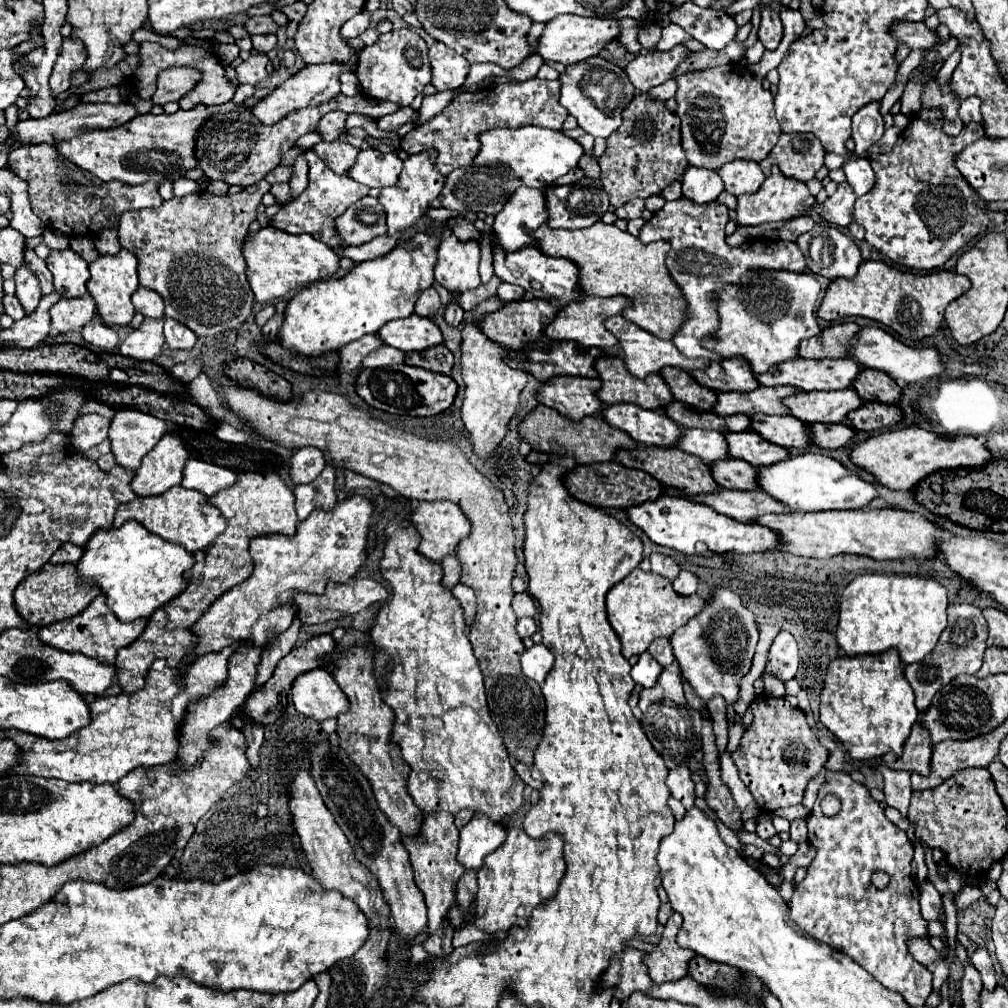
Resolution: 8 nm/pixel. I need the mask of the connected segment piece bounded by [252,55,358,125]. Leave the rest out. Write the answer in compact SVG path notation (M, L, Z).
M354 55L352 61L348 61L346 65L338 65L338 63L324 63L324 65L308 65L304 69L300 69L296 75L292 75L288 81L284 81L280 87L276 87L266 99L262 99L252 113L264 121L264 125L272 125L278 123L288 111L292 109L300 109L300 107L316 107L324 101L330 101L332 97L336 97L340 93L340 73L342 71L354 71L358 63L358 55Z

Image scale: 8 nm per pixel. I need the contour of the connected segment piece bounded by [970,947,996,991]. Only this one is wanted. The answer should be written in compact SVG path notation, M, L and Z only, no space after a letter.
M978 947L974 953L972 953L972 965L980 971L982 975L982 983L988 991L992 991L996 987L996 979L994 979L994 969L992 969L992 959L990 959L990 953L986 947Z

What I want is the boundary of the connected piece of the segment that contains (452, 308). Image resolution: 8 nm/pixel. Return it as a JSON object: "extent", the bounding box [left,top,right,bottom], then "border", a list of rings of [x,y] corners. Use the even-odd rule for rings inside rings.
{"extent":[444,301,464,327],"border":[[[452,301],[452,303],[448,305],[446,313],[444,313],[444,319],[446,319],[446,323],[448,323],[448,325],[458,327],[458,325],[460,325],[460,321],[462,321],[462,315],[464,315],[464,311],[462,311],[460,307],[456,307],[456,303]]]}

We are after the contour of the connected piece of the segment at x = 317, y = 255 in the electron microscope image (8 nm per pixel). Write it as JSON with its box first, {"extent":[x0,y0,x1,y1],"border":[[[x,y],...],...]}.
{"extent":[242,227,340,303],"border":[[[264,227],[258,233],[250,233],[248,237],[244,237],[242,255],[248,267],[248,283],[258,303],[276,301],[302,285],[334,275],[338,271],[340,261],[334,249],[328,249],[328,245],[316,241],[312,235],[290,235],[274,227]]]}

